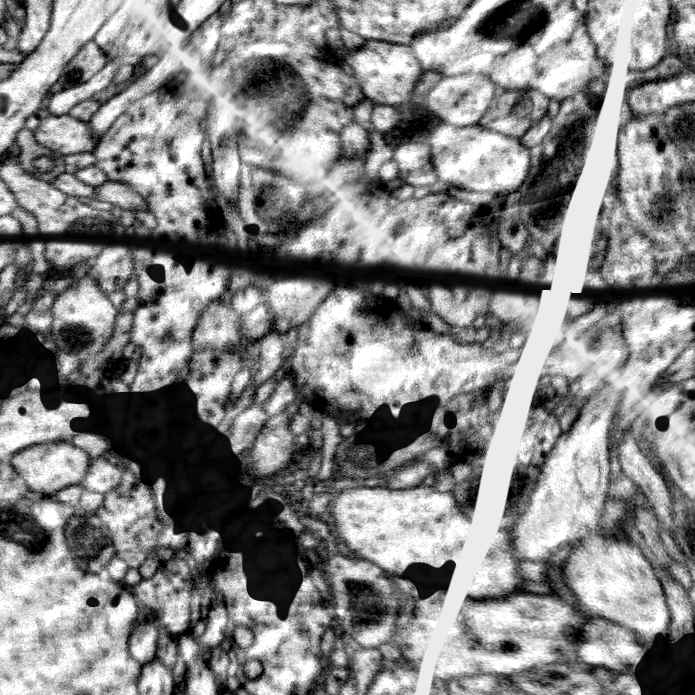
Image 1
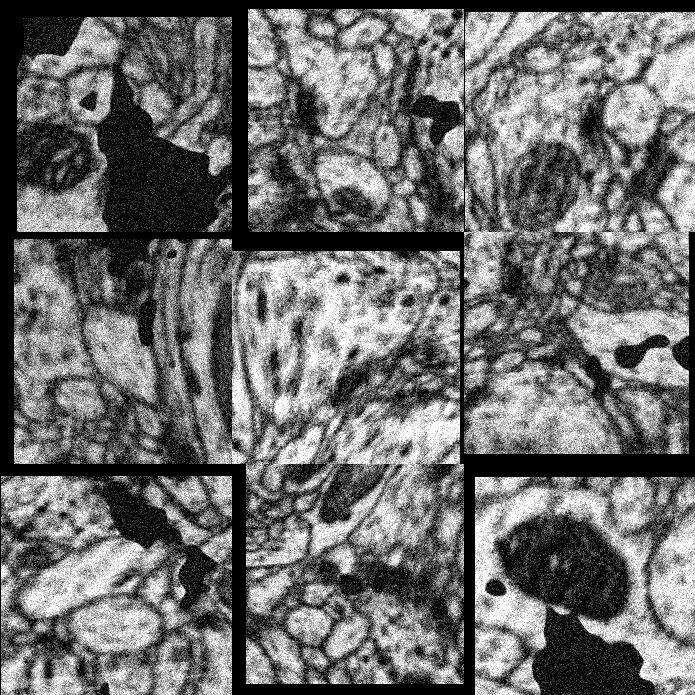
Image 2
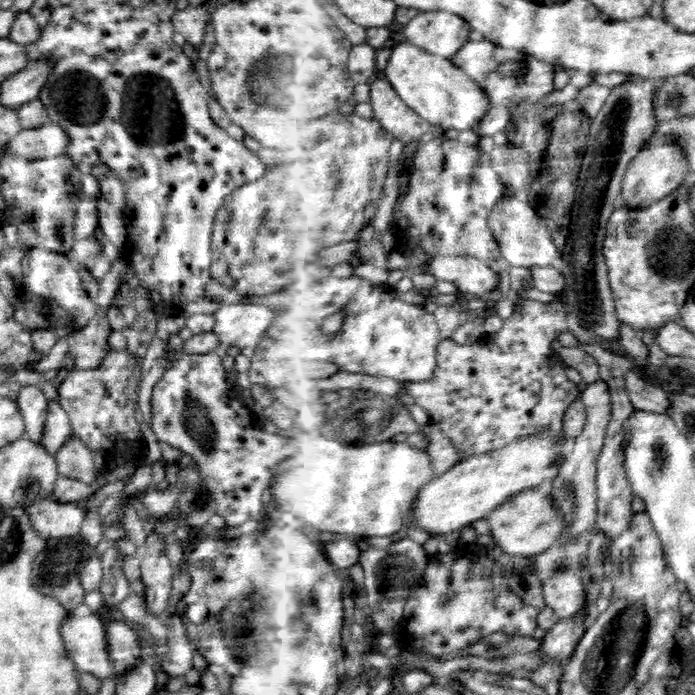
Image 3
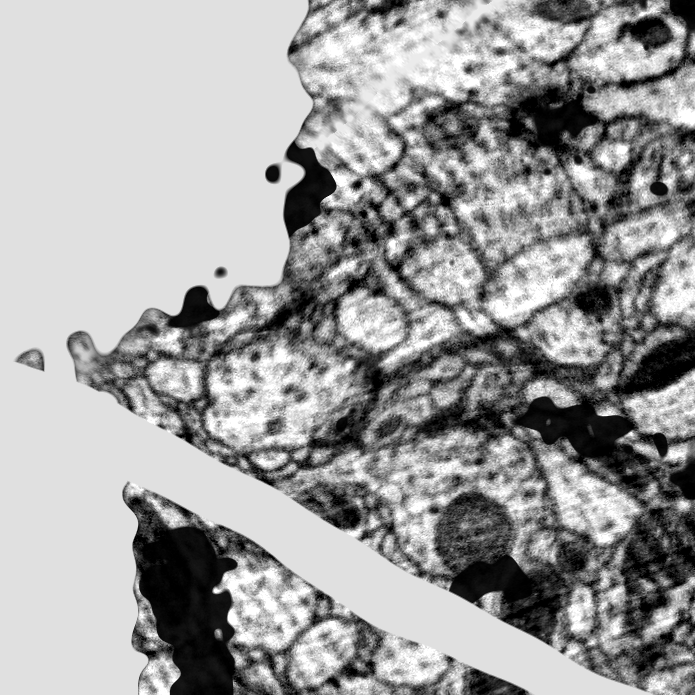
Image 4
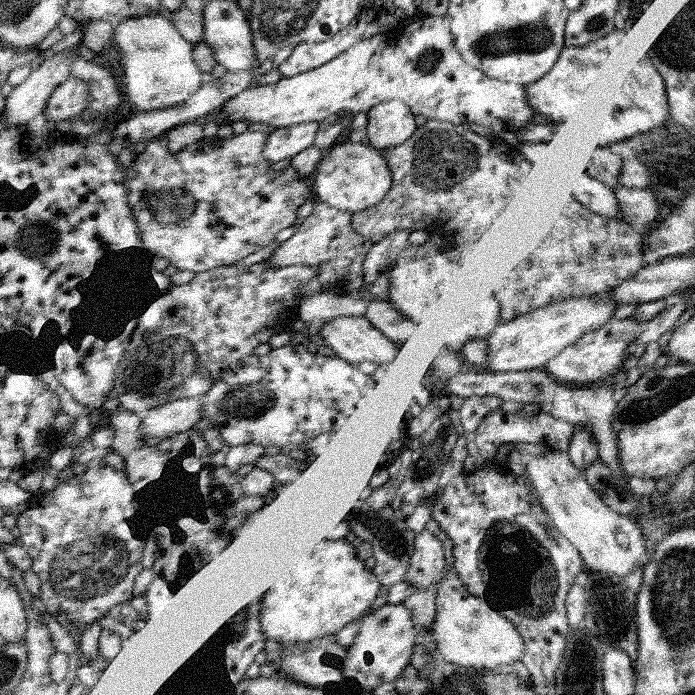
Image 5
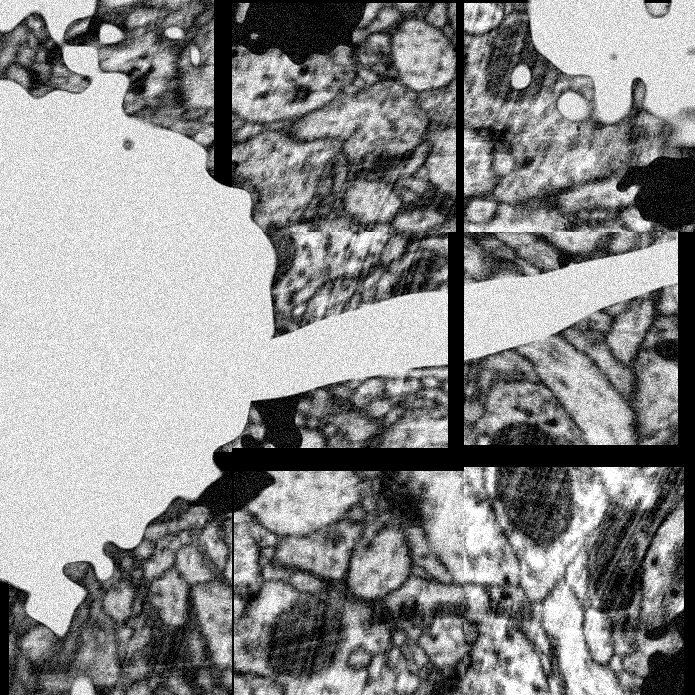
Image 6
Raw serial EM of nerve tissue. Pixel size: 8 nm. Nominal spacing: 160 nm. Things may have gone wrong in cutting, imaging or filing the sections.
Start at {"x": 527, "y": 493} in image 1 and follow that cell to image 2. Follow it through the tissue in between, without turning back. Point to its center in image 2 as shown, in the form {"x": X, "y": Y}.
{"x": 29, "y": 556}

